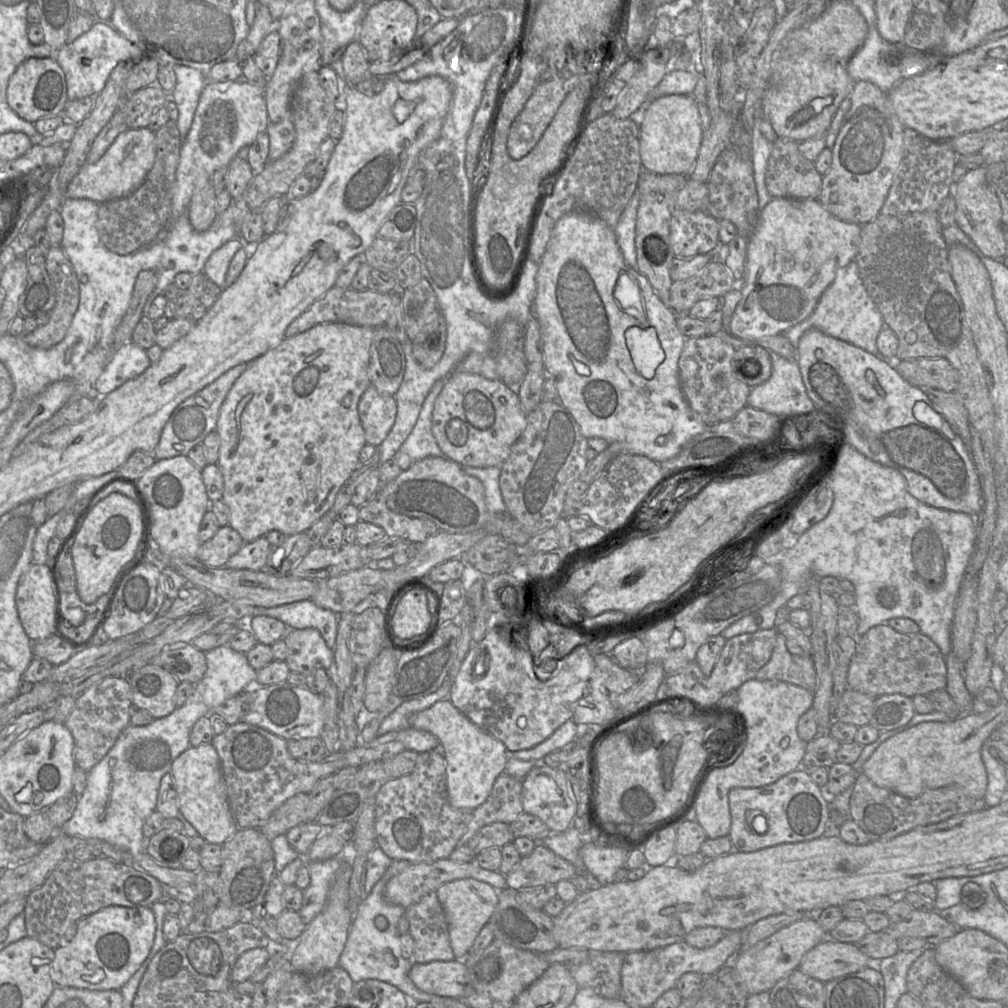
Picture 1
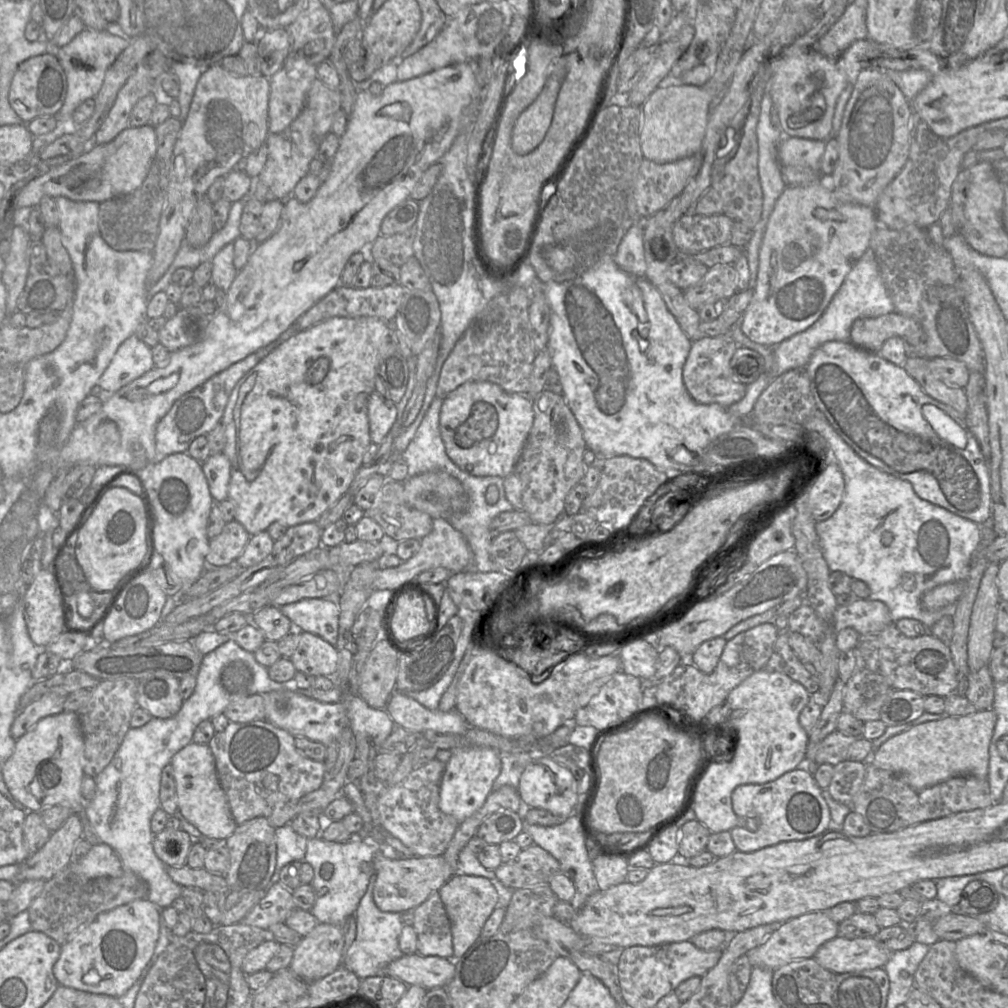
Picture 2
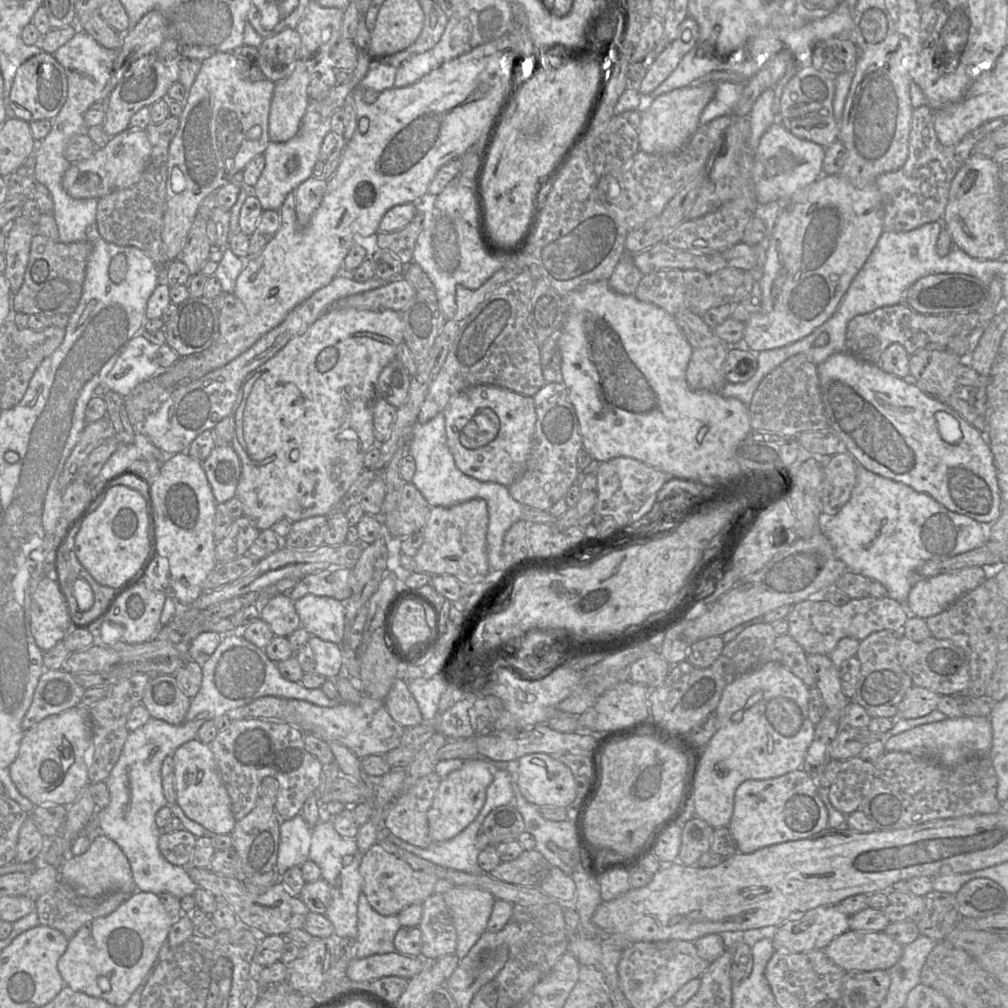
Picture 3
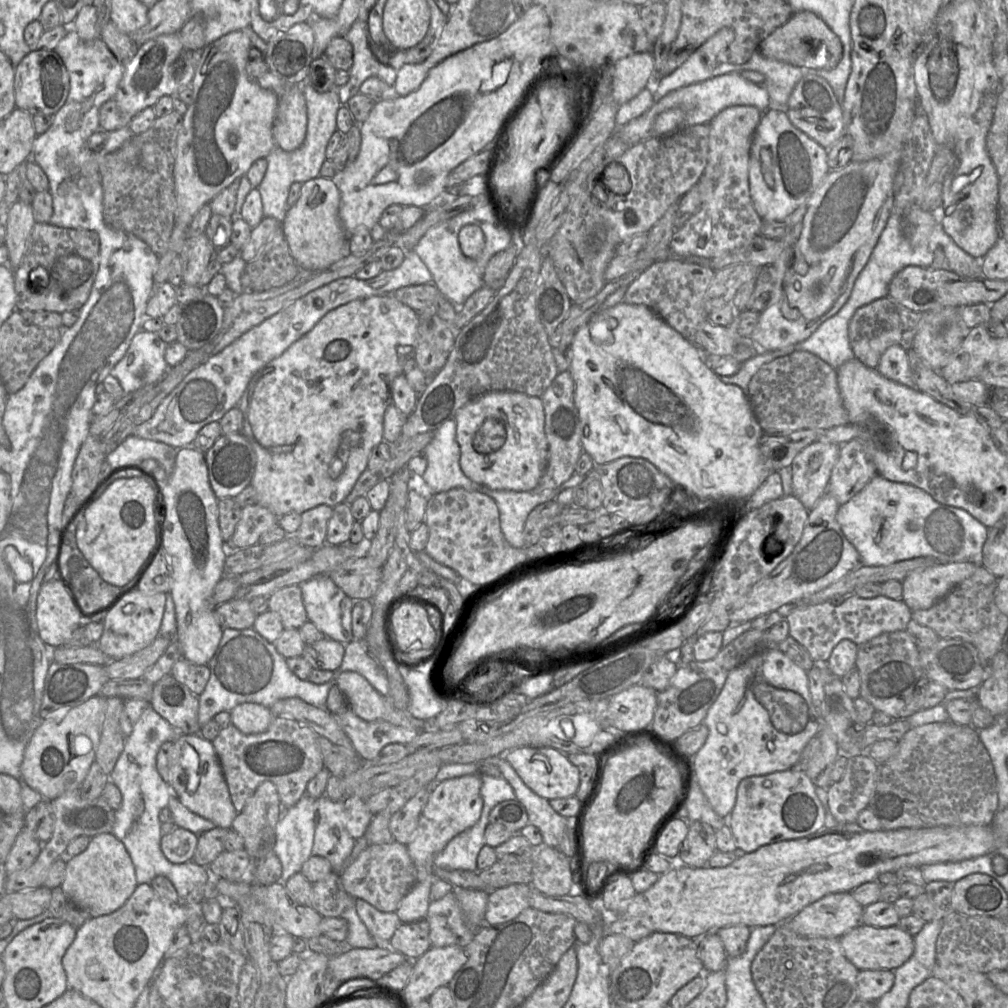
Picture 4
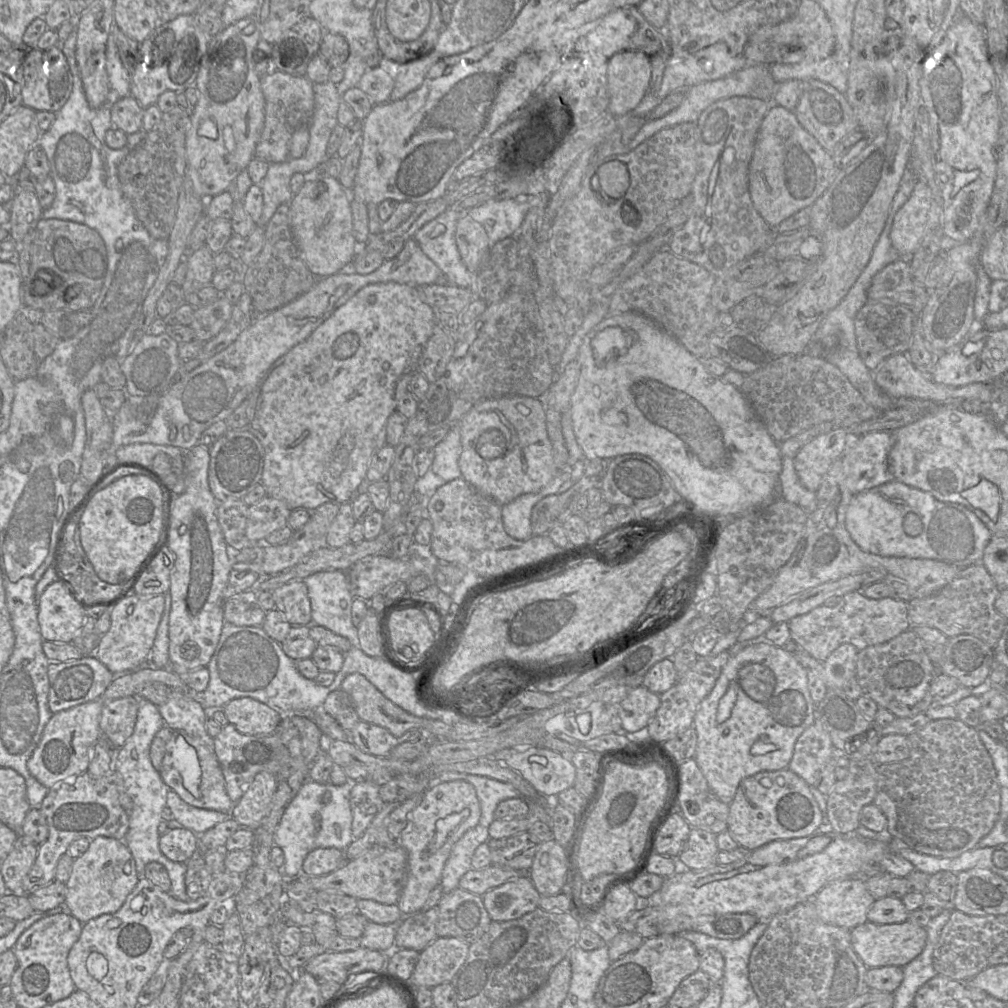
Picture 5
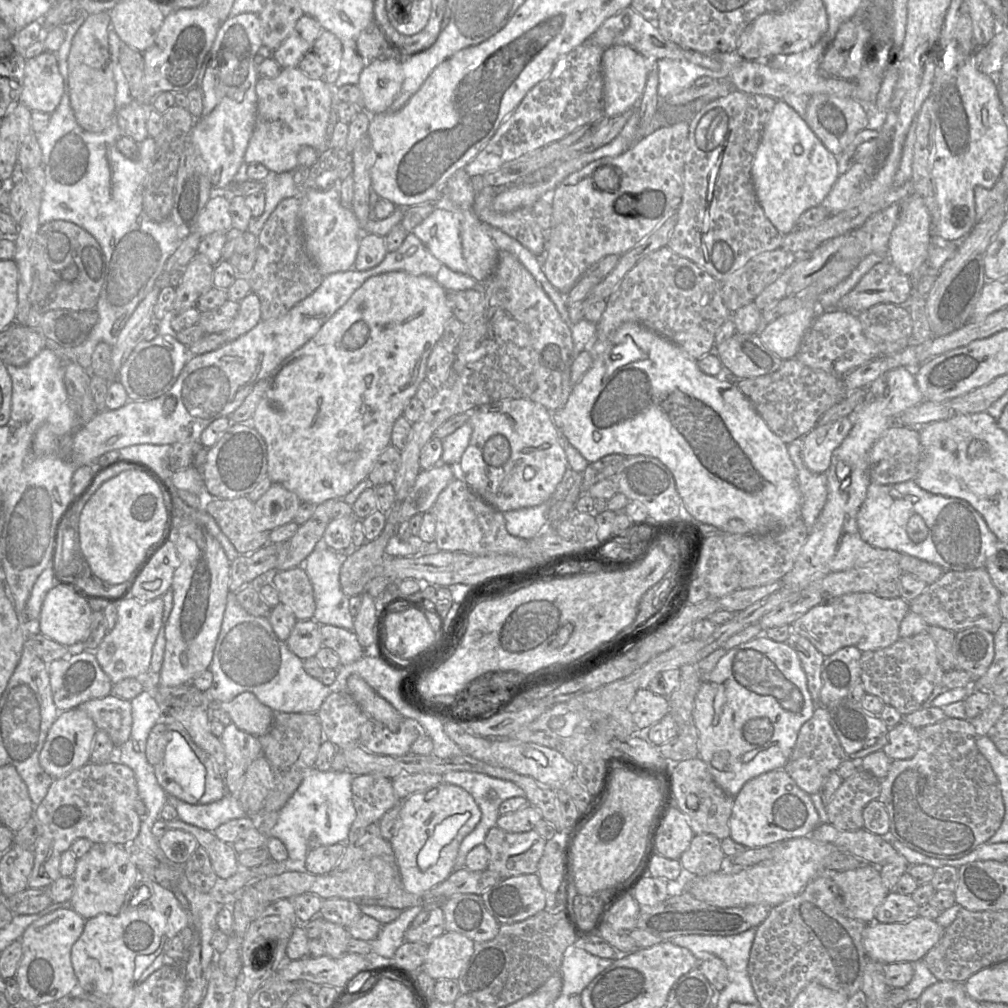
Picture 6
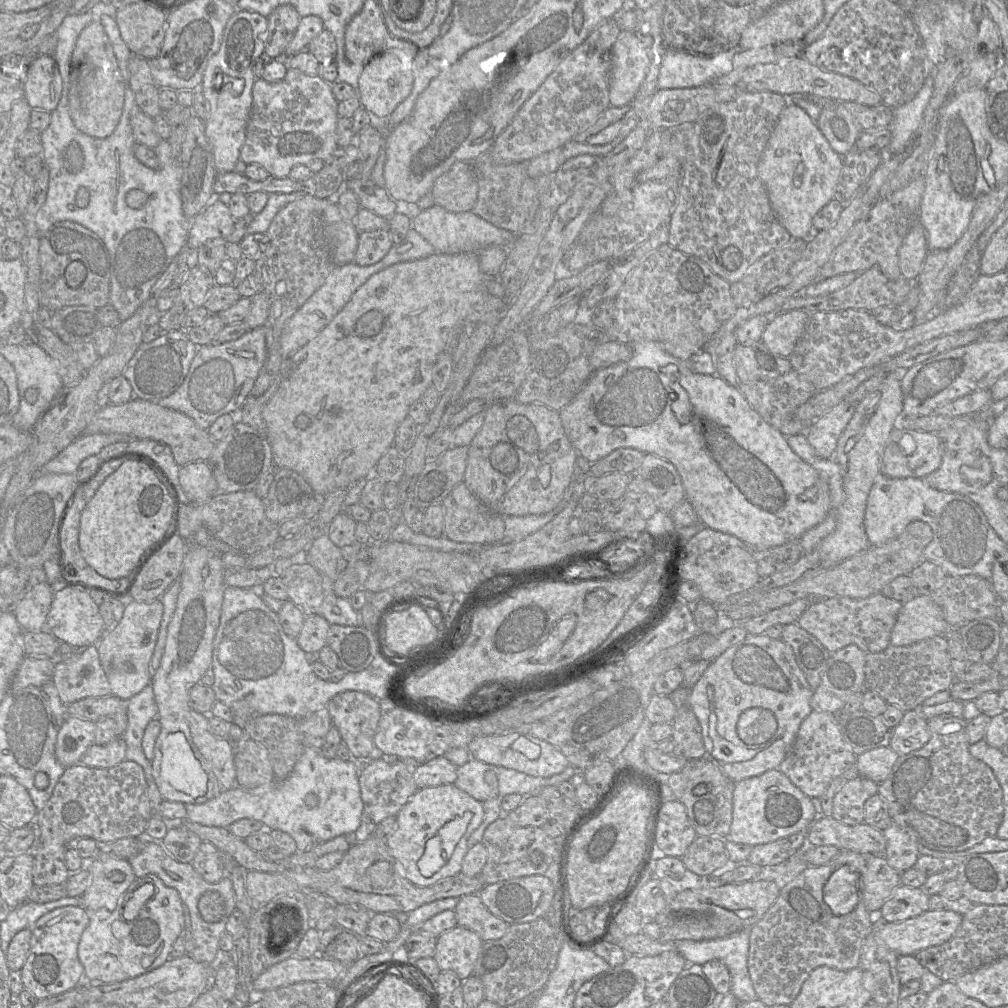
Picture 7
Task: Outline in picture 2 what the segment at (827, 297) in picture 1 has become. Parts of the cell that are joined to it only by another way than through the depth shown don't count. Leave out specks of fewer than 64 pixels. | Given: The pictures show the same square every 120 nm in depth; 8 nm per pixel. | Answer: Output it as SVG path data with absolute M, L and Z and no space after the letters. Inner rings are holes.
M868 247L847 274L821 317L806 330L775 346L774 363L771 371L761 374L755 382L747 385L745 396L739 402L728 407L729 413L739 418L745 418L743 422L750 423L750 416L757 399L776 377L791 369L804 369L813 352L827 342L849 341L851 327L855 320L874 318L893 311L895 311L895 308L882 282L875 254Z

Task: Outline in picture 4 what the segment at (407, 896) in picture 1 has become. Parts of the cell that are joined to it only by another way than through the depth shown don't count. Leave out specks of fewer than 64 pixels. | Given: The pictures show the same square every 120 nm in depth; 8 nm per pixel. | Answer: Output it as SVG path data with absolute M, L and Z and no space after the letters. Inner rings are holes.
M393 841L372 844L340 875L342 885L353 899L363 899L381 912L396 912L402 899L417 882L417 870L407 845Z

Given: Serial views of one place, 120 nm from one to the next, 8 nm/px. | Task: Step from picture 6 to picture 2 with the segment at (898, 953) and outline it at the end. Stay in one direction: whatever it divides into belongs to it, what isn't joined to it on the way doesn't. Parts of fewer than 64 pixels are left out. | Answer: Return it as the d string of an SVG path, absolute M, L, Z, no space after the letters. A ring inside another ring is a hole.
M837 936L821 946L814 959L837 975L883 968L891 953L874 937L848 939Z

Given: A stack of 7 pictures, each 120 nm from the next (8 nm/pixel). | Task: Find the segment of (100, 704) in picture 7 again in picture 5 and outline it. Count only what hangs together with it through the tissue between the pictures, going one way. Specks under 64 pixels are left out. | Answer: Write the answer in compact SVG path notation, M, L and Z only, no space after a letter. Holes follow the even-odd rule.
M127 696L107 702L101 713L100 729L101 736L108 740L114 749L121 748L127 739L133 734L139 709L139 697Z

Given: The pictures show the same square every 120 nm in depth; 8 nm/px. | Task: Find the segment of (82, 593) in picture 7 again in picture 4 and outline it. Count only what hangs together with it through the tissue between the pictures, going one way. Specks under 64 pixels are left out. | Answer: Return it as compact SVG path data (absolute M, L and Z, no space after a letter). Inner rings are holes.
M55 578L40 588L36 620L40 638L53 648L63 646L82 623L69 593Z

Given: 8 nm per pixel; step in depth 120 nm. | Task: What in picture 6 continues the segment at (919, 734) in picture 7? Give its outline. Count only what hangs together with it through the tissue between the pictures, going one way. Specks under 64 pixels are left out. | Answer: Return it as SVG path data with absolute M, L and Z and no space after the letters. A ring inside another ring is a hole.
M901 721L889 729L887 744L882 748L891 760L912 758L919 748L919 729Z

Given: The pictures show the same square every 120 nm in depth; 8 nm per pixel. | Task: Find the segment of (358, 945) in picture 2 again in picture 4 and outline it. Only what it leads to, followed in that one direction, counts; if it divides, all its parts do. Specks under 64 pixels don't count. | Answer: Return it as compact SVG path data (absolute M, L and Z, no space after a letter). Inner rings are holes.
M363 899L355 900L356 911L377 946L387 946L401 921L396 912L381 912Z

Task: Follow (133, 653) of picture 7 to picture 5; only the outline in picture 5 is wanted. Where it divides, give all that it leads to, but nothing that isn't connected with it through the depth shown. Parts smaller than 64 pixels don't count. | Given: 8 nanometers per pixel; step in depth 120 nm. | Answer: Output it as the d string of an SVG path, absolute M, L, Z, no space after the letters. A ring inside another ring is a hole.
M163 594L152 597L131 595L111 607L109 630L101 636L95 656L116 676L136 670L149 663L157 629L165 609Z

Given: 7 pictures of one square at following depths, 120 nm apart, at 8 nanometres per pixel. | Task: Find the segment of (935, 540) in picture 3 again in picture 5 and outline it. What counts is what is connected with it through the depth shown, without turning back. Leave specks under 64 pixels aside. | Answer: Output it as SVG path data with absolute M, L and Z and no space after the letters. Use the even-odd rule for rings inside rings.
M897 480L854 495L846 510L845 526L852 540L865 552L879 556L939 560L958 568L981 563L984 550L993 537L988 527L965 506L958 503L941 502L930 493ZM909 513L917 514L923 523L923 531L916 537L908 536L903 529L904 518Z

